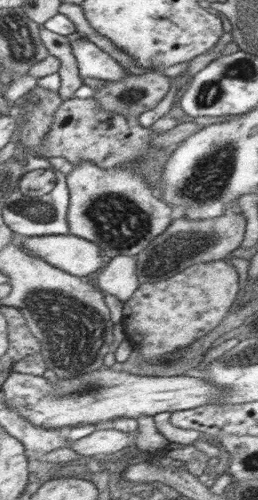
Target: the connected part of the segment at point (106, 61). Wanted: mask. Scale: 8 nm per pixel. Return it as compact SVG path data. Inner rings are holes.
M79 33L68 34L67 40L82 79L95 78L118 82L128 76L122 66L109 54L100 50L93 42L81 37Z

